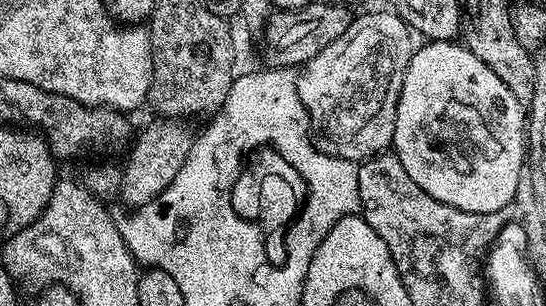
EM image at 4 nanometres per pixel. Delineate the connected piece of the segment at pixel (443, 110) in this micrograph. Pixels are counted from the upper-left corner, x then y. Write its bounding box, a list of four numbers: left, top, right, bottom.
[392,41,527,215]

